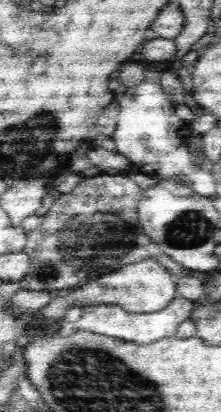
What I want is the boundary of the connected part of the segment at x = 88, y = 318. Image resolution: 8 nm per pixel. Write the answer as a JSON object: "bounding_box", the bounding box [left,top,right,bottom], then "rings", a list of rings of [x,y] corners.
{"bounding_box":[73,297,195,346],"rings":[[[176,297],[167,308],[152,314],[131,314],[116,305],[96,305],[83,308],[83,316],[73,323],[73,332],[99,334],[108,338],[117,338],[120,341],[135,343],[137,346],[147,346],[163,338],[172,338],[177,334],[179,326],[191,319],[195,309],[194,301]]]}

